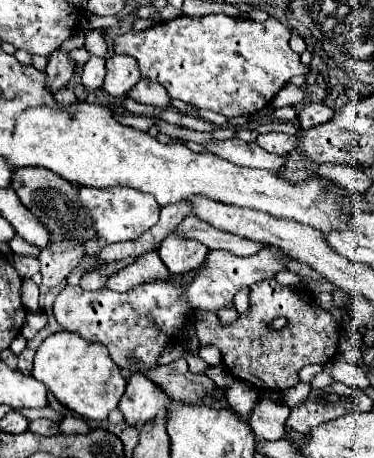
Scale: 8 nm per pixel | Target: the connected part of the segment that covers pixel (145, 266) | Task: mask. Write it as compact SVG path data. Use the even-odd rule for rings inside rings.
M152 251L144 257L138 257L130 267L112 275L108 279L108 289L124 293L128 289L134 289L136 285L144 285L146 281L168 281L168 277L170 273L166 265L160 261L158 253Z

